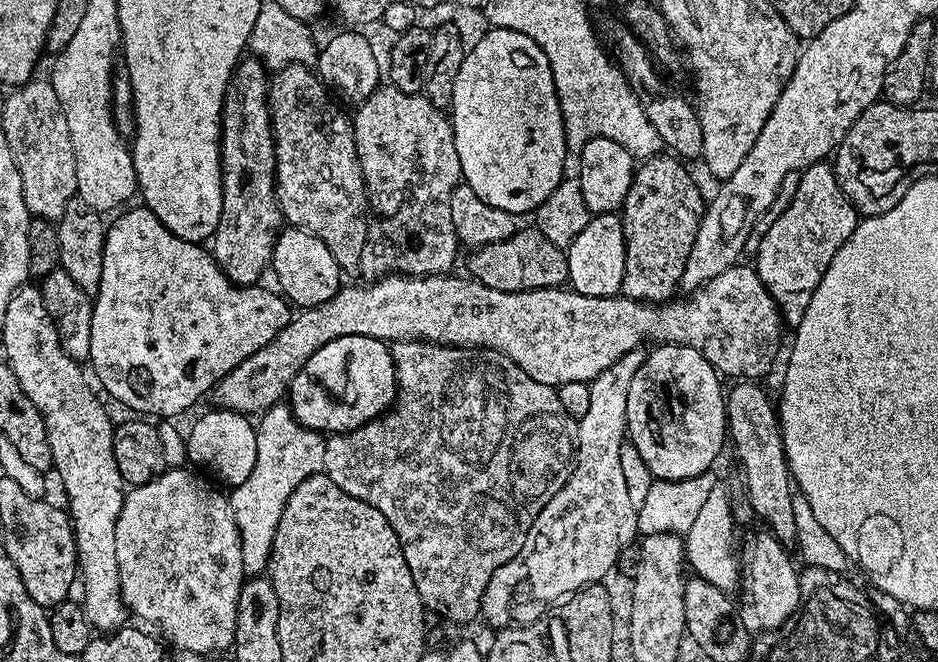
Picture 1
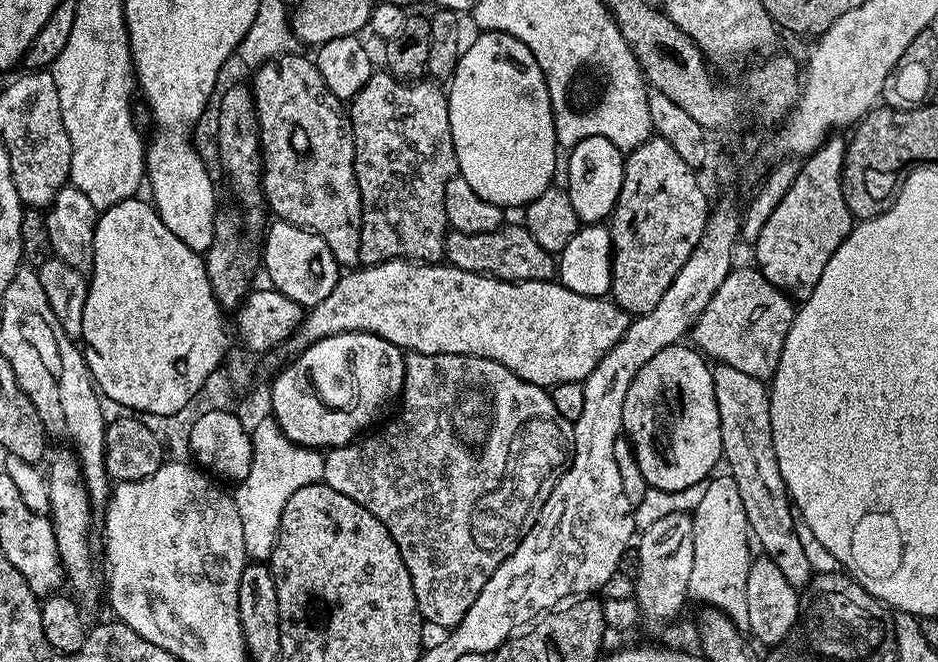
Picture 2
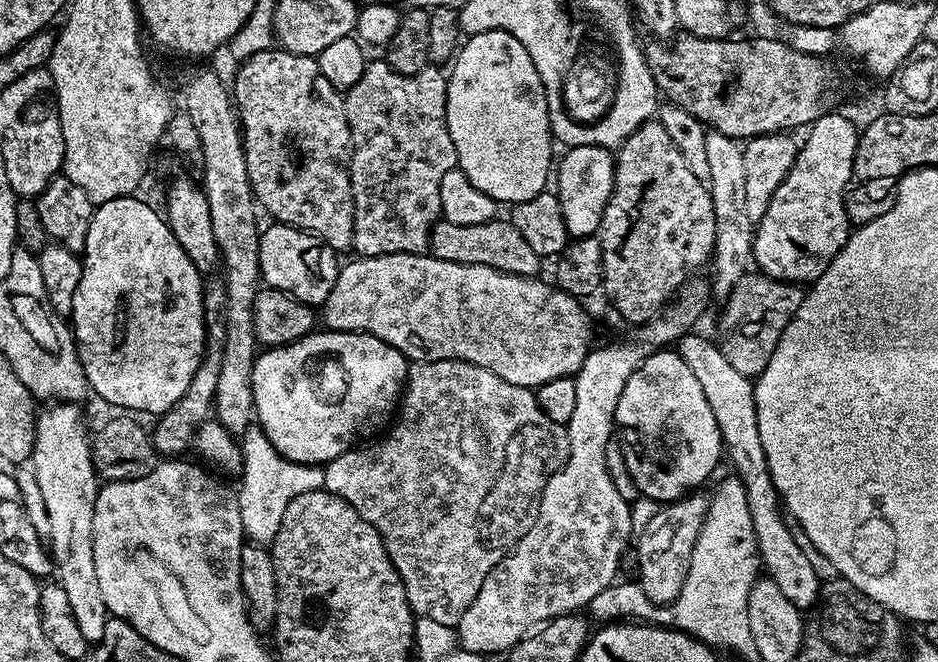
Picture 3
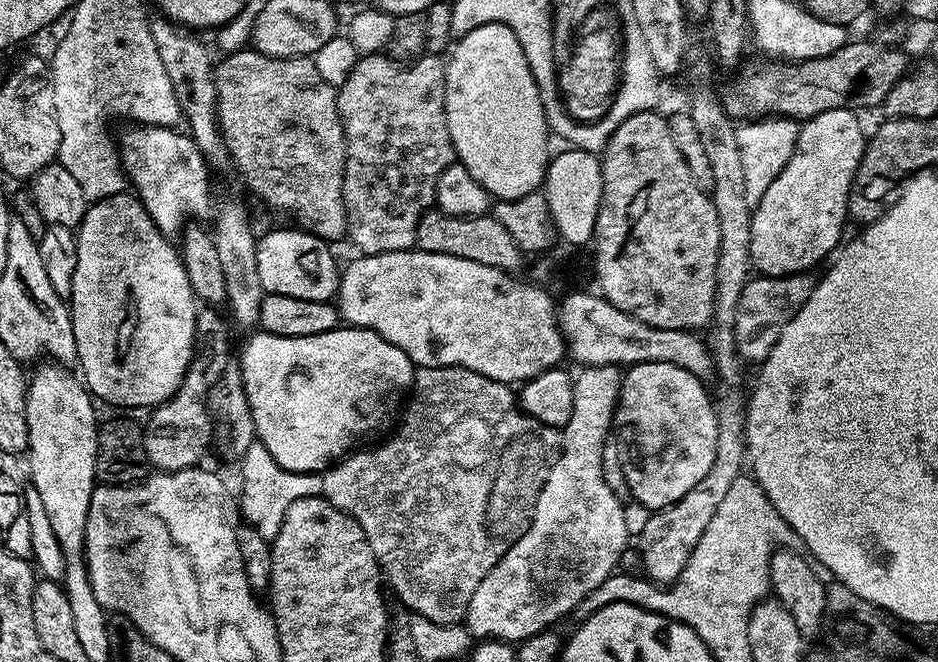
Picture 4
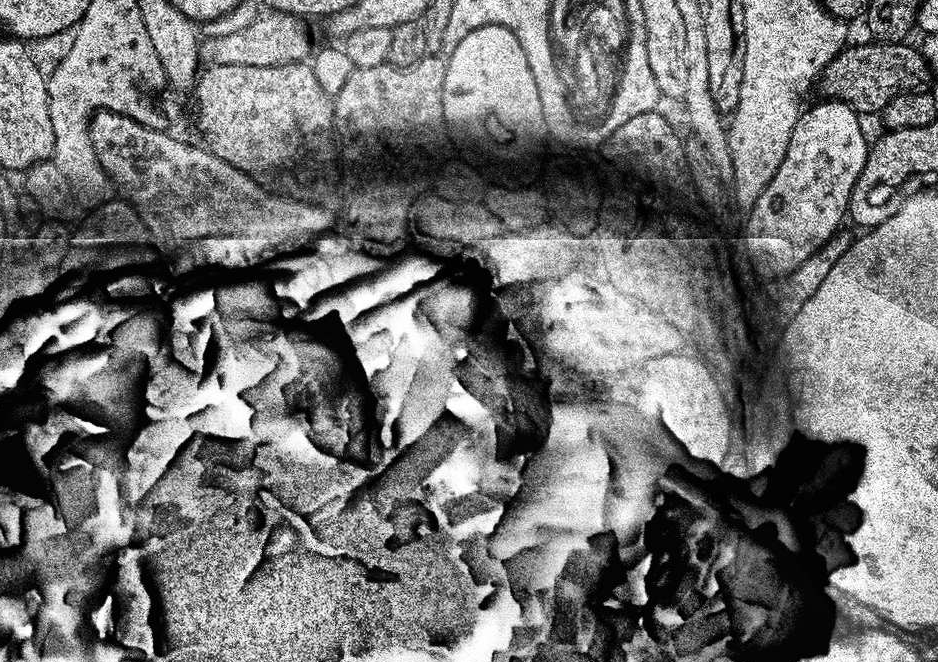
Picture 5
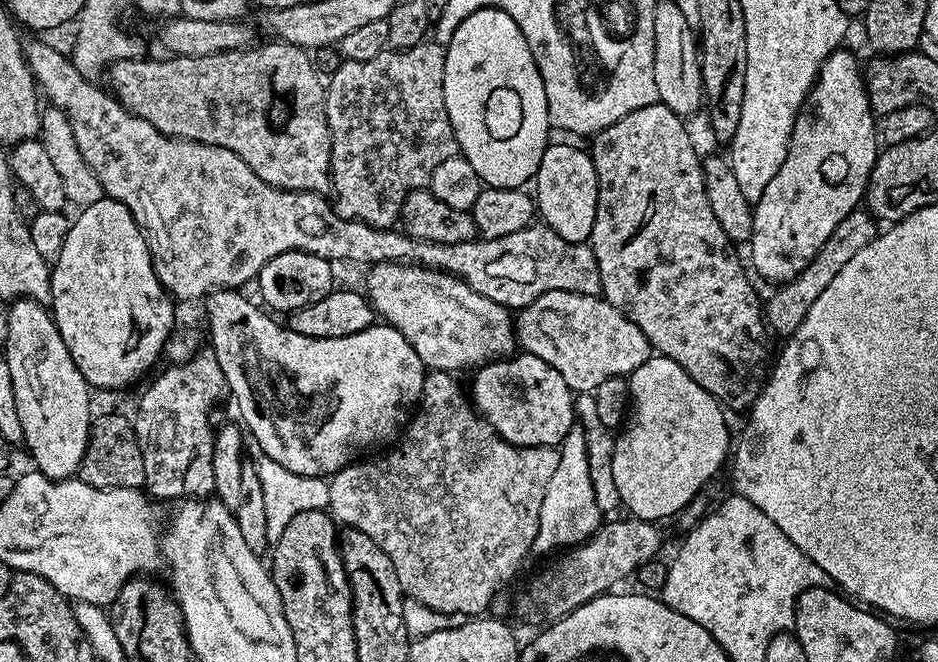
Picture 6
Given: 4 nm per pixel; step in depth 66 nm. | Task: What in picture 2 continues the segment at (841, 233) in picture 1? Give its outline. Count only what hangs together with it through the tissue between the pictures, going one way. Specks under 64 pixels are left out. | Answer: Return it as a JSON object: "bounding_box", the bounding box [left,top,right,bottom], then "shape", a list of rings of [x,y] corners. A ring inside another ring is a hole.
{"bounding_box":[754,138,854,302],"shape":[[[837,138],[825,140],[811,156],[800,164],[798,174],[786,190],[782,202],[774,206],[762,234],[758,234],[754,251],[755,267],[774,286],[788,293],[793,301],[803,302],[810,298],[826,262],[842,246],[854,227],[852,211],[846,206],[844,197],[844,149],[845,141]]]}

